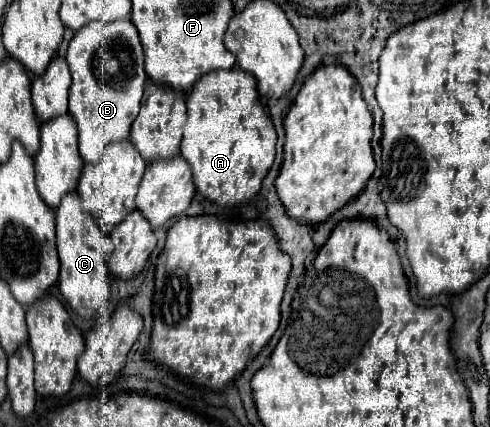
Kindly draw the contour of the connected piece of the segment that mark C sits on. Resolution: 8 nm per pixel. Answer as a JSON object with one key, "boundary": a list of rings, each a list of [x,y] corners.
{"boundary":[[[71,191],[63,197],[59,207],[55,209],[57,215],[57,251],[61,261],[61,273],[59,273],[59,289],[61,295],[69,301],[71,309],[91,319],[99,307],[105,305],[109,299],[109,269],[107,269],[107,257],[113,251],[113,245],[109,237],[95,225],[91,213],[87,213],[79,201],[79,193]]]}

